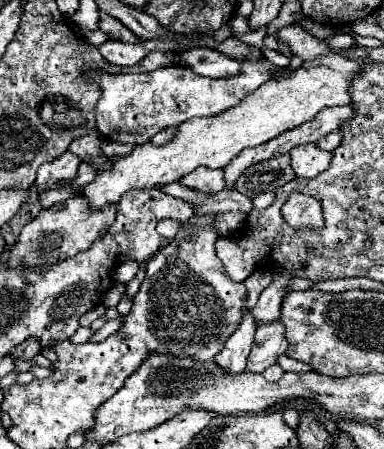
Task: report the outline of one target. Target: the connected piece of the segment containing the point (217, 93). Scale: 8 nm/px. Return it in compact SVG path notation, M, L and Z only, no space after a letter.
M263 58L255 62L243 62L243 68L237 76L225 78L199 76L191 72L191 68L177 64L153 70L149 74L111 74L105 70L87 70L83 72L83 80L101 88L101 96L95 106L97 130L101 136L109 142L139 146L169 126L177 126L197 116L215 116L231 106L237 106L247 94L255 92L255 88L273 78L277 72L285 70L287 68L277 68Z

